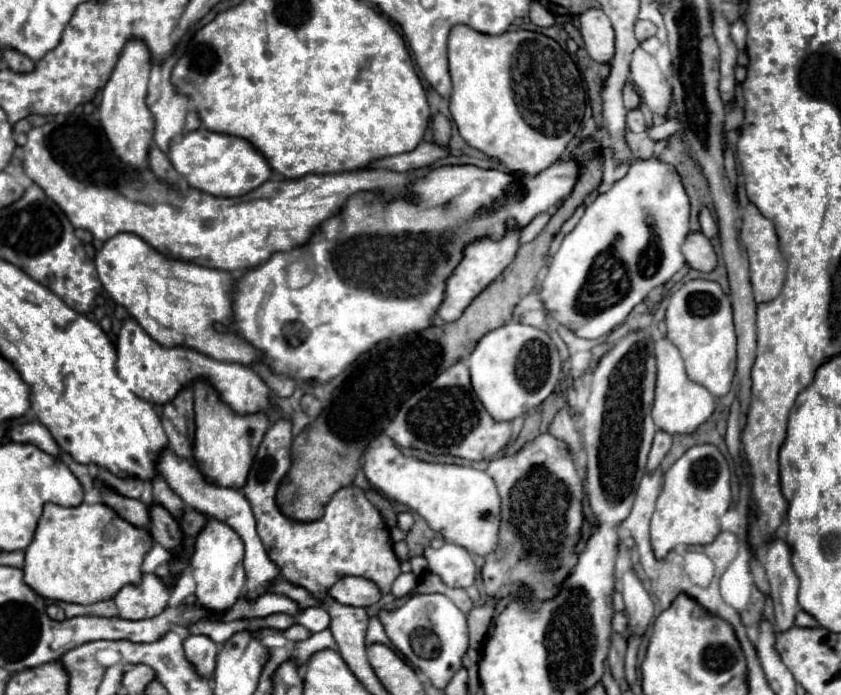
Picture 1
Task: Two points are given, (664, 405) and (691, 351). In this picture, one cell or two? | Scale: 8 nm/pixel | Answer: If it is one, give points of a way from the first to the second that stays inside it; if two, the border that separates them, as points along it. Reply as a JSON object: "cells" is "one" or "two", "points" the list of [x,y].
{"cells":"two","points":[[667,338],[679,349],[685,363],[687,376],[693,382],[707,388],[716,397]]}

